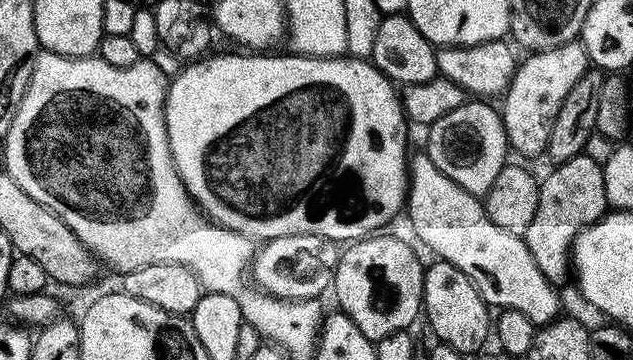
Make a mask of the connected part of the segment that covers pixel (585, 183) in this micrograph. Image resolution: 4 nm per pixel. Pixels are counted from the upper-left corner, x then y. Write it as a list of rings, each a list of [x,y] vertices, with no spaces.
[[[587,156],[572,157],[567,163],[550,168],[550,173],[540,182],[539,207],[531,227],[525,232],[525,242],[539,263],[539,271],[548,281],[561,283],[571,273],[573,241],[589,225],[594,225],[610,208],[605,186],[605,170],[595,159]]]

